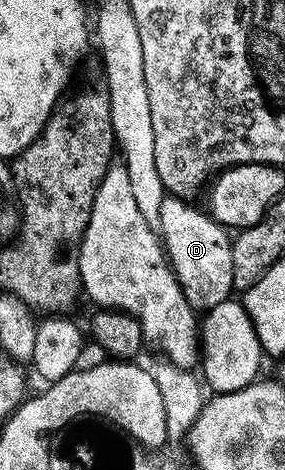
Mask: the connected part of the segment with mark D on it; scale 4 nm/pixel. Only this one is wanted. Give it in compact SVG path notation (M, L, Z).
M166 197L159 205L159 239L163 244L169 266L177 276L189 304L198 313L207 312L234 294L231 277L231 235L226 228L183 199Z

